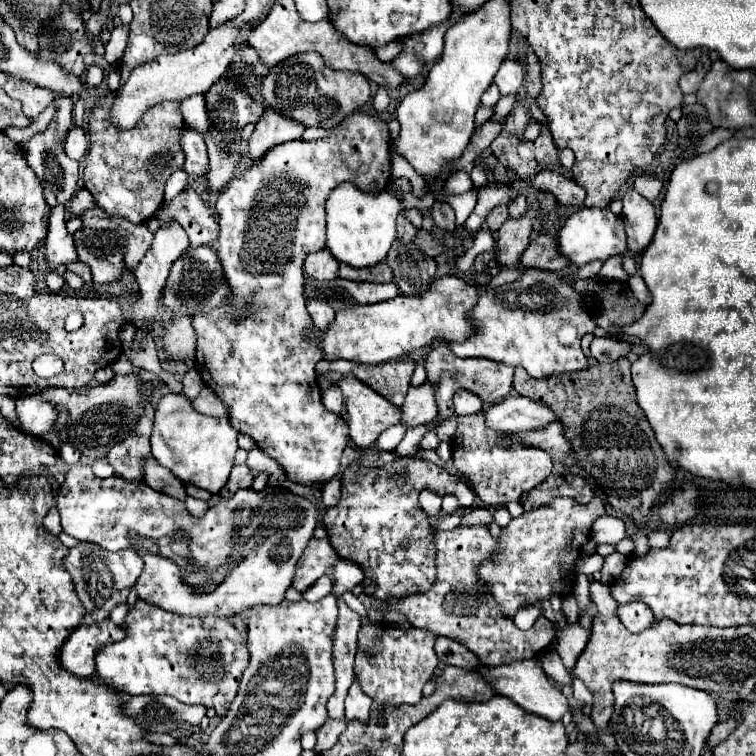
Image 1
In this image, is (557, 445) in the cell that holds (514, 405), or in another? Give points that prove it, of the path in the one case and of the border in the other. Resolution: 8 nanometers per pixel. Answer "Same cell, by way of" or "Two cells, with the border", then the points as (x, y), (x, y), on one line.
Two cells, with the border (514, 435), (519, 432), (532, 432), (535, 430), (541, 431), (546, 429), (546, 427), (549, 426), (549, 424), (558, 421)

